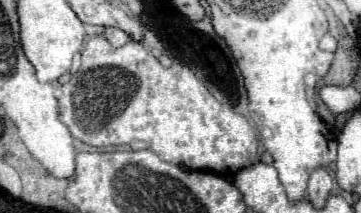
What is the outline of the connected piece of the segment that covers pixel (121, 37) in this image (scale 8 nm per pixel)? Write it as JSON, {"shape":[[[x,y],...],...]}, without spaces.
{"shape":[[[106,28],[106,30],[104,30],[104,36],[106,36],[106,40],[108,40],[110,44],[114,44],[114,46],[124,46],[124,44],[130,40],[130,36],[128,36],[126,32],[118,30],[118,28]]]}

